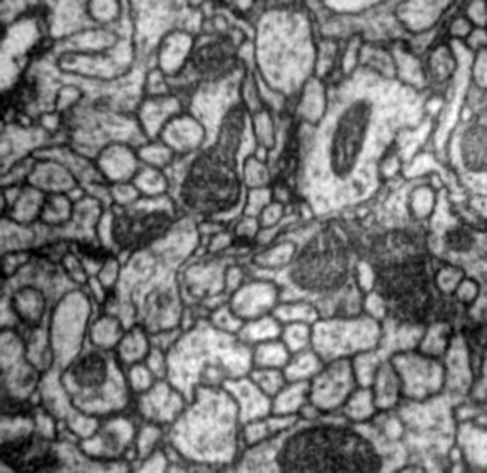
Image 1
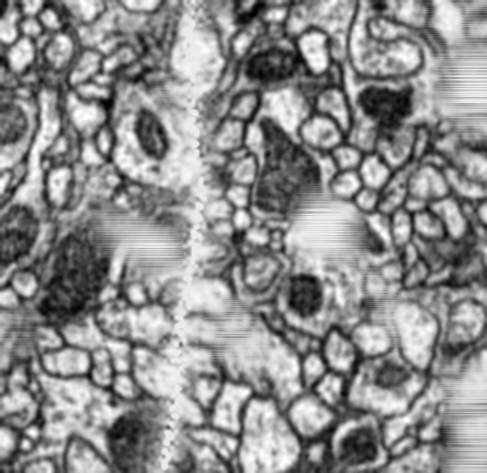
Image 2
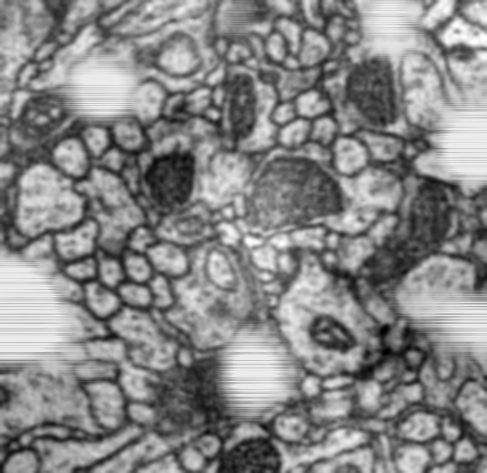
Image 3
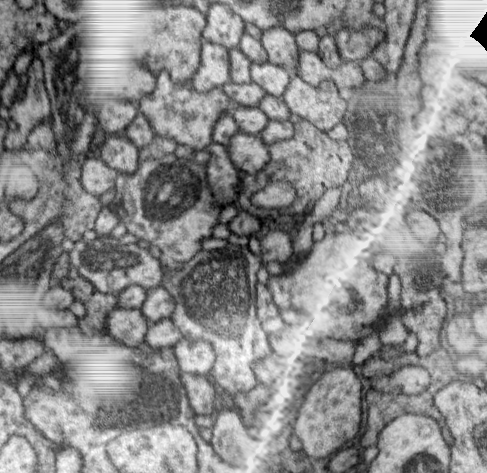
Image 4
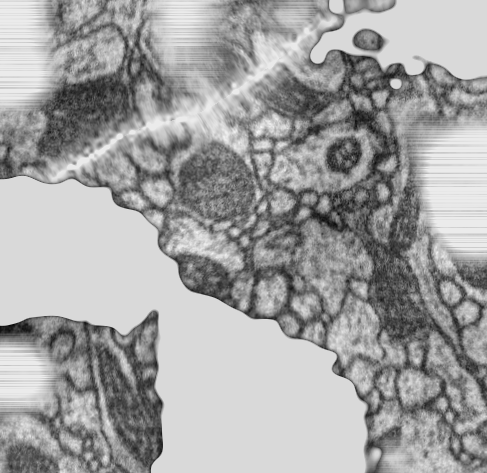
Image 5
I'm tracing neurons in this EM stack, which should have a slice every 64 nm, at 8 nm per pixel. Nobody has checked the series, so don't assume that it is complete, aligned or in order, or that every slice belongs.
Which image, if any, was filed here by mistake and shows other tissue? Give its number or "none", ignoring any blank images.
none

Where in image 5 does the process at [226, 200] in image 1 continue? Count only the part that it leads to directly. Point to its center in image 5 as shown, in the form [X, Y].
[215, 183]

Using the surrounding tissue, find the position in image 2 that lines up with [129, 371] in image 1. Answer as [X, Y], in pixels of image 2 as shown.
[341, 379]

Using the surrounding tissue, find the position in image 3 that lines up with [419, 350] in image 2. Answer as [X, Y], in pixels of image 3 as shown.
[147, 50]

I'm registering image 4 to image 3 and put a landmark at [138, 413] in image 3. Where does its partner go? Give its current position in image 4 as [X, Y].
[377, 67]

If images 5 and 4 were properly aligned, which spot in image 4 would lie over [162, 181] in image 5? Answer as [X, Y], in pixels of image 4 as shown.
[167, 311]

